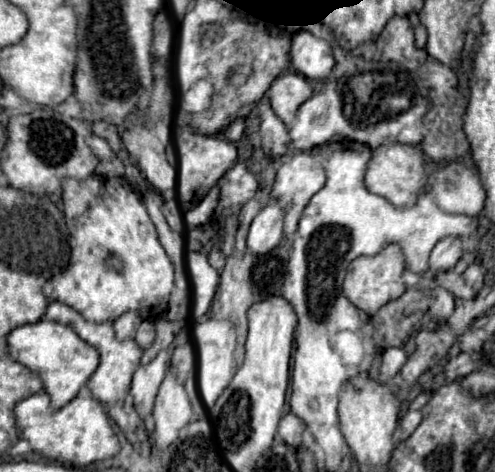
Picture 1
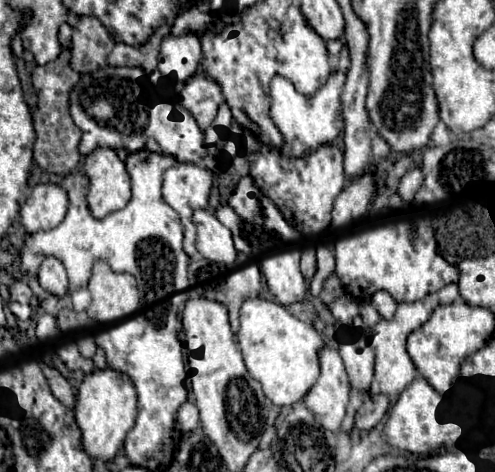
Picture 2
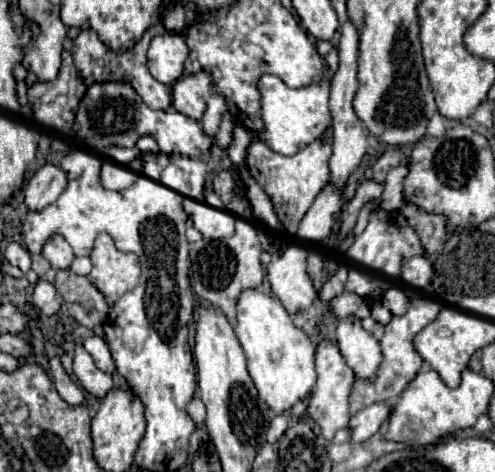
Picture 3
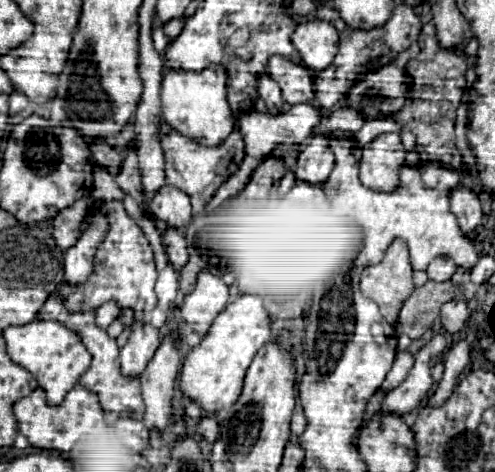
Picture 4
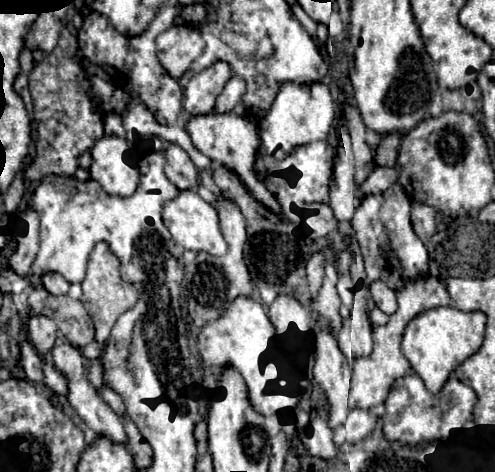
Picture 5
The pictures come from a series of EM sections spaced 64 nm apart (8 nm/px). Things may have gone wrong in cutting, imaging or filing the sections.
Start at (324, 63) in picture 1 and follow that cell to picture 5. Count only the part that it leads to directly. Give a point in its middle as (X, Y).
(179, 46)

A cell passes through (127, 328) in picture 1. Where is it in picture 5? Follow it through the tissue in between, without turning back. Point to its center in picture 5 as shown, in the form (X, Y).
(384, 298)

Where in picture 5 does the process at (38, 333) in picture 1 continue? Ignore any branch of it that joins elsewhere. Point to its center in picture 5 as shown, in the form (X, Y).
(436, 343)

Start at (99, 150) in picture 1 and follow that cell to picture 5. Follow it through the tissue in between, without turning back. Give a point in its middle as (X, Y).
(379, 182)

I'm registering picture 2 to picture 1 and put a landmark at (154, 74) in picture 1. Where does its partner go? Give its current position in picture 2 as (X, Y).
(366, 90)

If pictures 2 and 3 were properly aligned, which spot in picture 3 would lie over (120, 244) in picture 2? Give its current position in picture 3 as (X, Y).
(125, 222)

